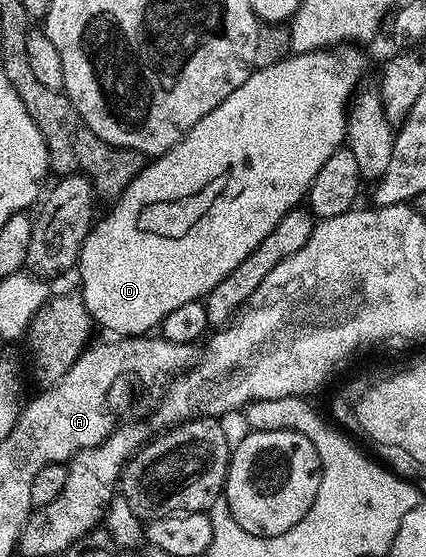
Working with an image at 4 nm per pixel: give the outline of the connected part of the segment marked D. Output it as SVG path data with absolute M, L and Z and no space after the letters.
M344 44L336 49L306 50L282 58L269 67L253 70L246 84L242 84L242 88L234 88L234 92L230 92L230 96L226 96L226 100L222 100L222 104L218 104L214 112L206 112L206 116L202 116L202 120L198 120L198 124L194 124L194 128L190 128L190 132L182 136L177 146L149 161L144 170L134 176L132 183L113 205L117 206L101 222L99 219L93 225L82 244L78 263L78 293L97 327L105 326L106 329L113 330L111 333L116 336L144 336L155 331L161 320L174 312L174 308L207 298L214 284L226 280L226 276L230 276L230 272L234 272L234 268L238 268L238 264L242 264L242 260L246 260L246 256L250 256L250 252L254 252L254 248L258 248L258 244L262 244L262 240L266 240L266 236L274 232L274 224L278 224L278 220L282 220L286 212L297 209L307 199L308 185L314 180L314 176L318 176L322 164L326 164L326 160L330 160L330 156L334 156L334 152L345 145L350 103L361 85L360 77L364 74L364 54L360 50L363 49L352 44Z

